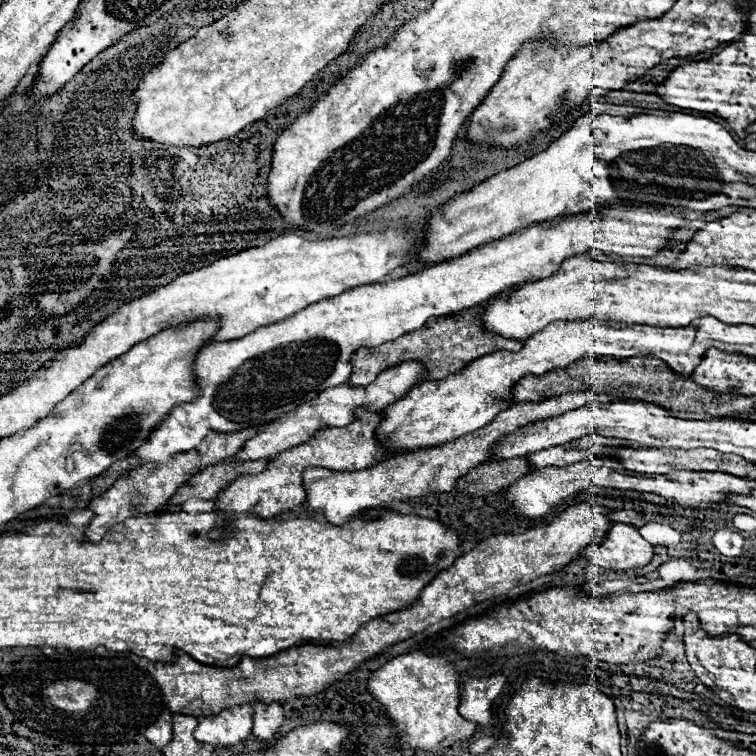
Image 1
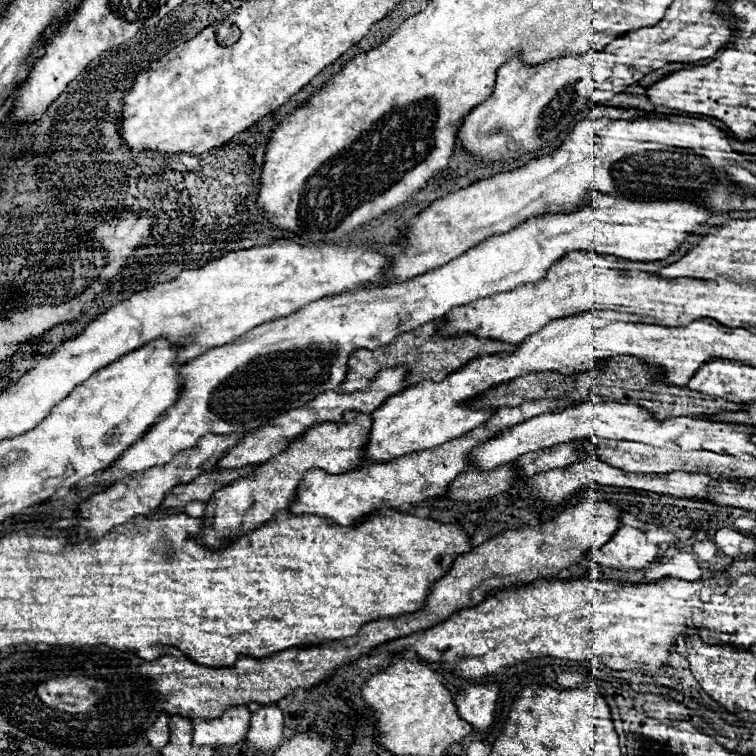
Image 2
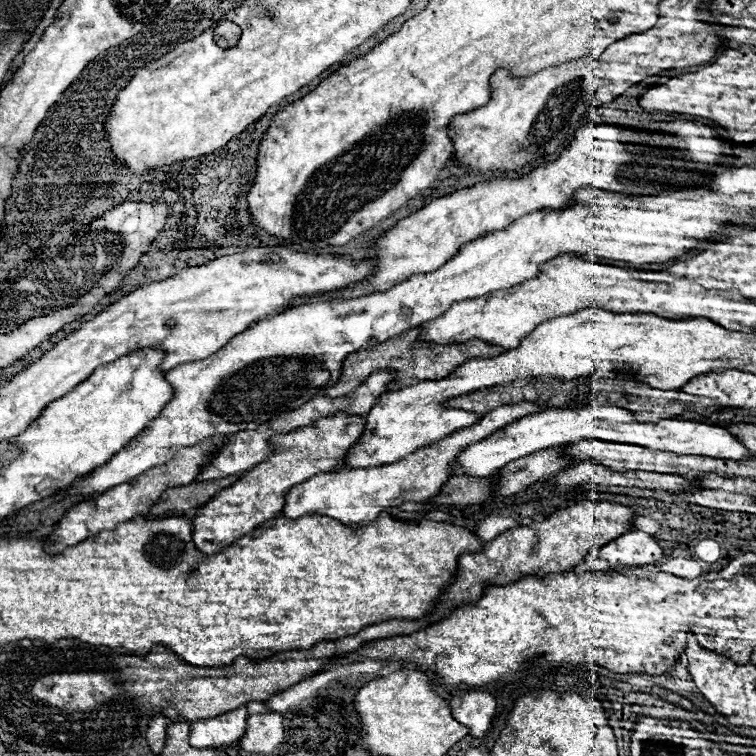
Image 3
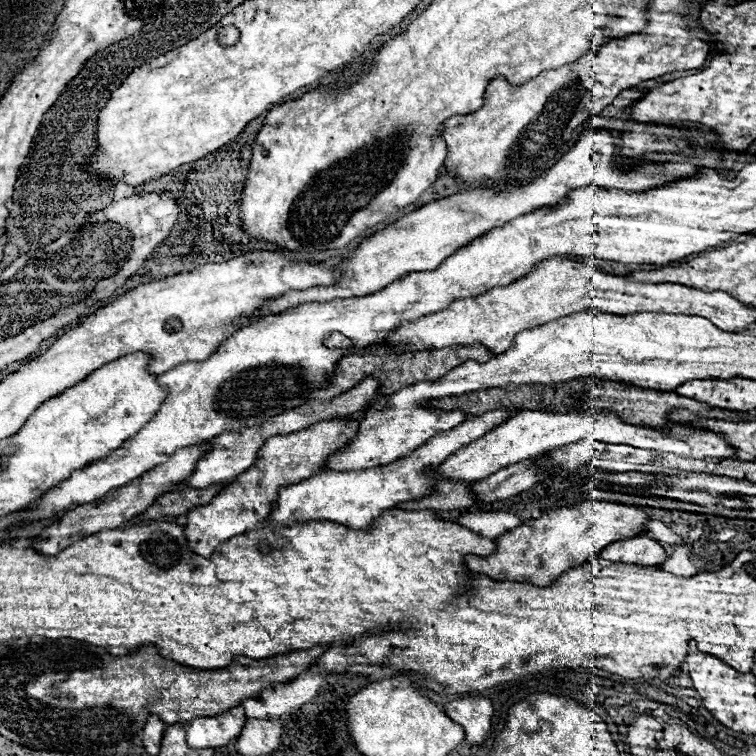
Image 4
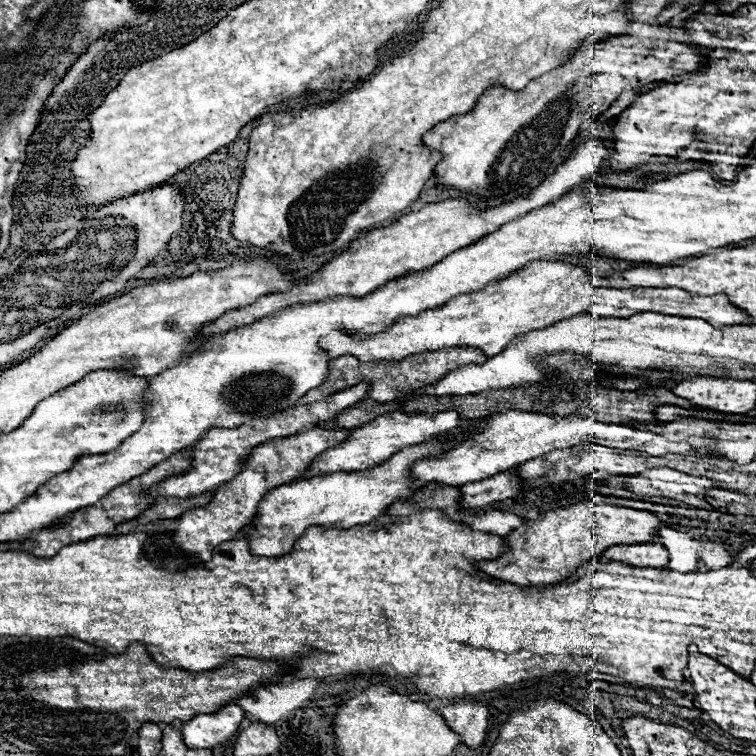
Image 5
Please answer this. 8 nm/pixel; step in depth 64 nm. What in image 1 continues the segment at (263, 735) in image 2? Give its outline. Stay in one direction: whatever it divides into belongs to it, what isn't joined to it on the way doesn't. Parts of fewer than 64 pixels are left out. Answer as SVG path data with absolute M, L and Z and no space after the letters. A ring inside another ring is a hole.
M254 702L254 726L252 734L266 744L274 744L274 736L278 734L284 720L284 710L278 702L272 704L258 704Z

